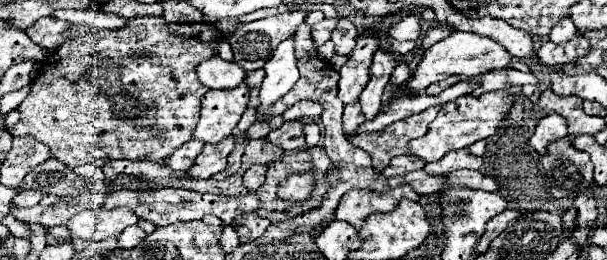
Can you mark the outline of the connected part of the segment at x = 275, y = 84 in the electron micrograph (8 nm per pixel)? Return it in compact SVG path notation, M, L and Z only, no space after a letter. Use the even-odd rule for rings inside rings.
M294 38L284 40L274 56L264 64L266 78L260 86L258 98L260 106L256 108L256 120L264 122L268 120L268 110L274 106L276 100L280 100L298 80L298 68L296 68L296 56L294 56Z

